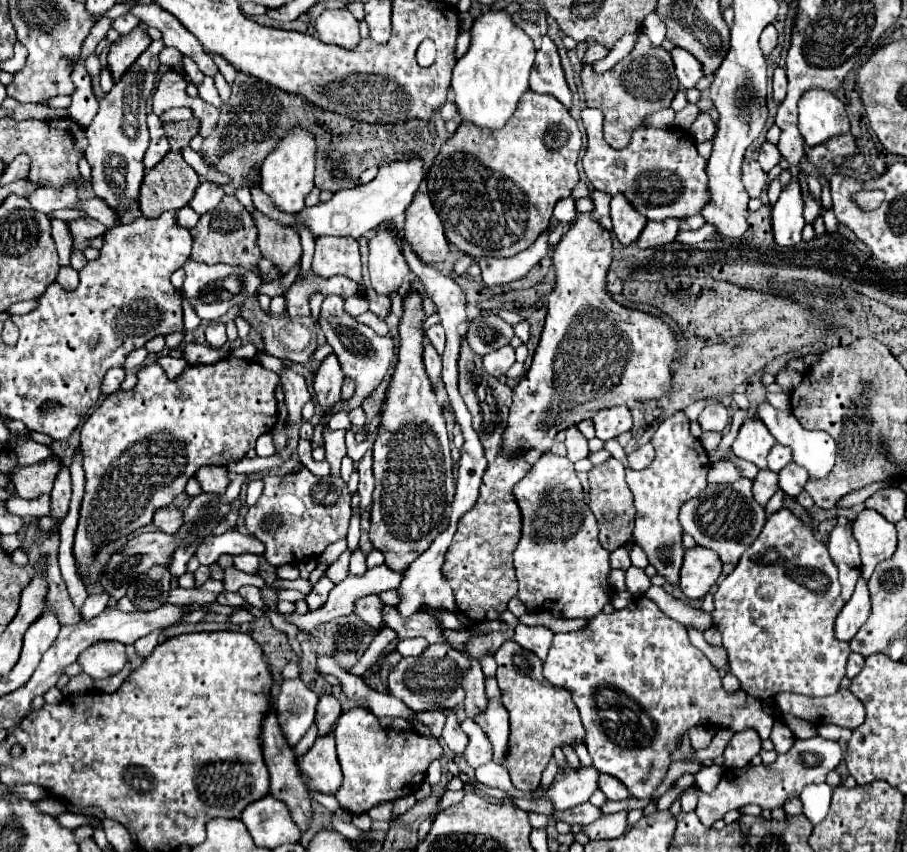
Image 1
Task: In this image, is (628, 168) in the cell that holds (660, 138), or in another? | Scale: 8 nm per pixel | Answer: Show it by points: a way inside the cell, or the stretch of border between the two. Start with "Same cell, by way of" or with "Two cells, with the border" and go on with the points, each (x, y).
Same cell, by way of (657, 155)

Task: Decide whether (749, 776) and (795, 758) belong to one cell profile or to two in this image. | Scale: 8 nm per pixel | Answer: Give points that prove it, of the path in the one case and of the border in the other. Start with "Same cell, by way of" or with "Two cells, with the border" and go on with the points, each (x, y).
Same cell, by way of (759, 780)

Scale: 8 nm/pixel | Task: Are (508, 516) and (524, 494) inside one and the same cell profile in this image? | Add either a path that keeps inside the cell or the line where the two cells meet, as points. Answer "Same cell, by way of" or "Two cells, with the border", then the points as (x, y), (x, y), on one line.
Two cells, with the border (519, 542), (519, 536), (522, 534), (522, 516), (519, 516), (519, 507), (514, 499), (513, 490), (516, 483), (523, 479), (531, 468)

